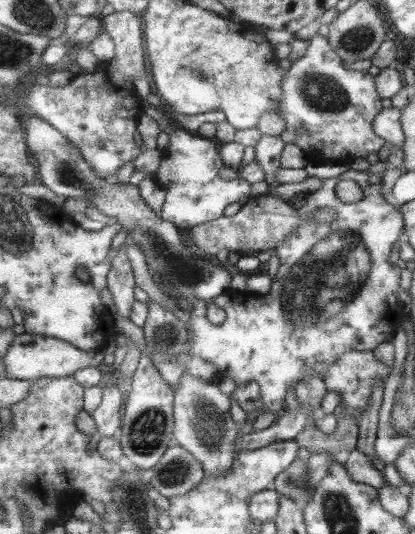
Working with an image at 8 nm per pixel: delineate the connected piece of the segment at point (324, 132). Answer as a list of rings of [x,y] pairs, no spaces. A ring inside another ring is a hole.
[[[319,34],[310,40],[305,55],[285,75],[282,106],[288,122],[285,142],[298,144],[311,156],[325,156],[330,163],[347,156],[366,158],[371,152],[381,150],[386,142],[373,128],[376,116],[383,110],[376,76],[366,70],[349,69],[345,63],[329,38]],[[302,128],[308,133],[301,136]]]

